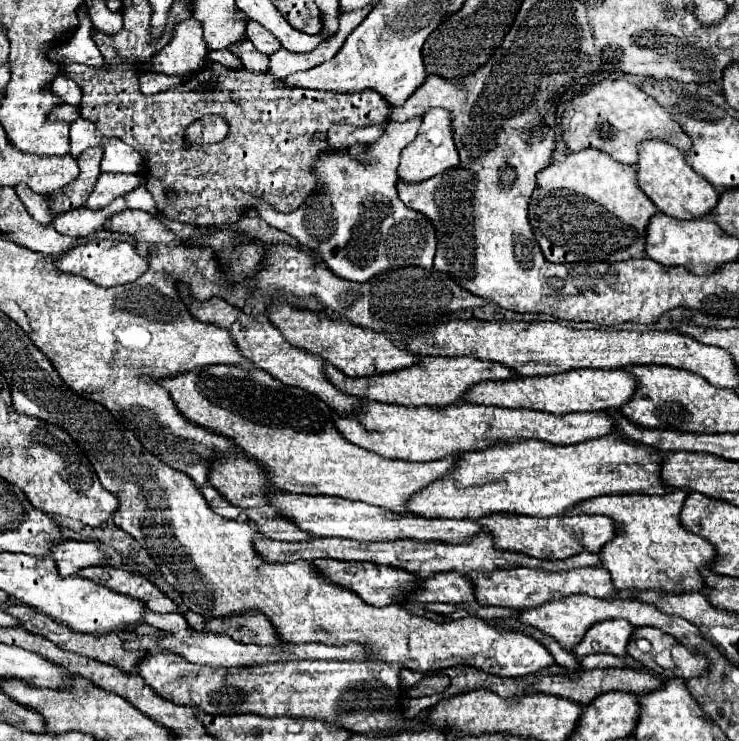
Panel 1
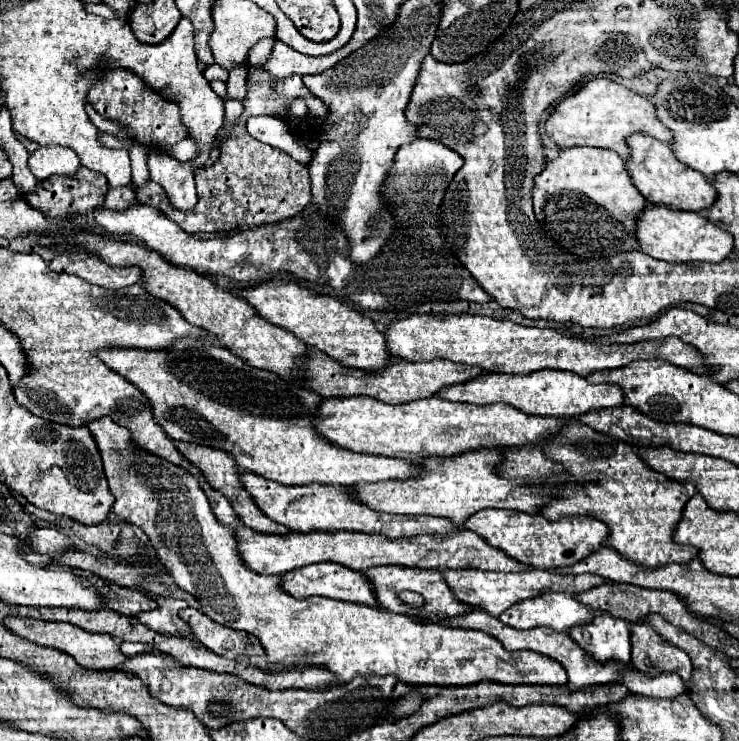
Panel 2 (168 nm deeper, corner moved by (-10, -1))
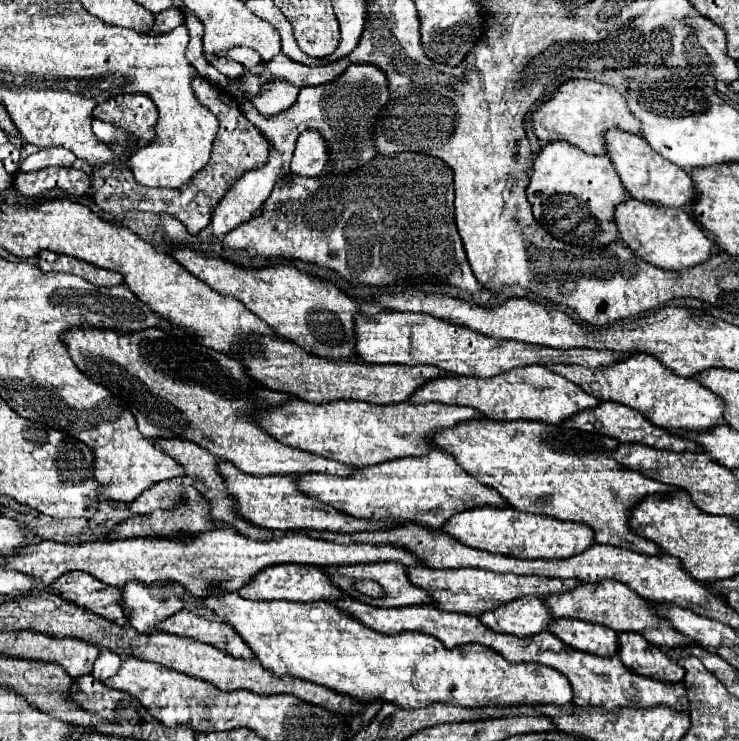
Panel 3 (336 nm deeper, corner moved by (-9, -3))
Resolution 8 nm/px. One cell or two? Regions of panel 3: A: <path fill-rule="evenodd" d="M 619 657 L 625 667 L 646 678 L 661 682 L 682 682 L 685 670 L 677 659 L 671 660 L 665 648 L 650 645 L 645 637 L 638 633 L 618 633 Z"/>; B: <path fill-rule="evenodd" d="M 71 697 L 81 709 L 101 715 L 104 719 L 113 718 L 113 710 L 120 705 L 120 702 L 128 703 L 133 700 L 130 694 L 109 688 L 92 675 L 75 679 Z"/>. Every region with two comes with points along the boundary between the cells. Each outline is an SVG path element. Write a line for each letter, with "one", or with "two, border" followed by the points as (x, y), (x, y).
A: one
B: one

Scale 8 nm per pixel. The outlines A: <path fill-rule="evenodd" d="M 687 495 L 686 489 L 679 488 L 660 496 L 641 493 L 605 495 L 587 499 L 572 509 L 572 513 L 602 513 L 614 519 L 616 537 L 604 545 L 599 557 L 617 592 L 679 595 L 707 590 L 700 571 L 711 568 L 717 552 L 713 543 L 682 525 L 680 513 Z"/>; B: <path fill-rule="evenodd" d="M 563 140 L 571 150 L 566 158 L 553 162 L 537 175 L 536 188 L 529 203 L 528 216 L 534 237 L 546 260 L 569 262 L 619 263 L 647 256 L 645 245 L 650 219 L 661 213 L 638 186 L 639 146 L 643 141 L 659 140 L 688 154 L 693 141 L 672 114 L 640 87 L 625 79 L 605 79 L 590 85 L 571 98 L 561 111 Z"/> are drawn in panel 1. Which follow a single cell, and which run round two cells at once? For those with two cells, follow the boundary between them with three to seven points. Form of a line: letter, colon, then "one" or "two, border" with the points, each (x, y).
A: one
B: two, border (570, 151), (577, 151), (588, 147), (595, 148), (613, 159), (632, 164), (635, 167)

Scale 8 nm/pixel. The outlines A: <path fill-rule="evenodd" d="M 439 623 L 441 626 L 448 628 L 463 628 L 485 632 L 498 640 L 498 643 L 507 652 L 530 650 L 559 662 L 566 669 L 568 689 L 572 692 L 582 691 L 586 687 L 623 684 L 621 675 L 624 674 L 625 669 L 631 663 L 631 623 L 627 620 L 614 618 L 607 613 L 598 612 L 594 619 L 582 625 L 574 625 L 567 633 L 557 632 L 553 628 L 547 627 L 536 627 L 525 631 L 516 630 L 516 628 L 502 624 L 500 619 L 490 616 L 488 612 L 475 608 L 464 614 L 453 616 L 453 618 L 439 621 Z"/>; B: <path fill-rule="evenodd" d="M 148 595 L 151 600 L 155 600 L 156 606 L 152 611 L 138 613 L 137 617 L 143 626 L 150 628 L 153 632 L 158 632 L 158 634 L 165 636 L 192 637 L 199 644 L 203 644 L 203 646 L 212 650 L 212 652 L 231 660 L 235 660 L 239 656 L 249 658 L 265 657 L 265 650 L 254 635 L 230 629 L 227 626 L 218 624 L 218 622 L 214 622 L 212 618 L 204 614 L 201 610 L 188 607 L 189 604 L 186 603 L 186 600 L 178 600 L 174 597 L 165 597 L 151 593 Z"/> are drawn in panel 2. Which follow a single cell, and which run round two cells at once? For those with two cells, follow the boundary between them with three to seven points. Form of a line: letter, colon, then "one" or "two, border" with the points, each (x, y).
A: two, border (567, 632), (575, 643), (598, 661), (617, 659), (628, 665)
B: two, border (187, 607), (184, 607), (177, 614), (189, 628), (192, 636)

